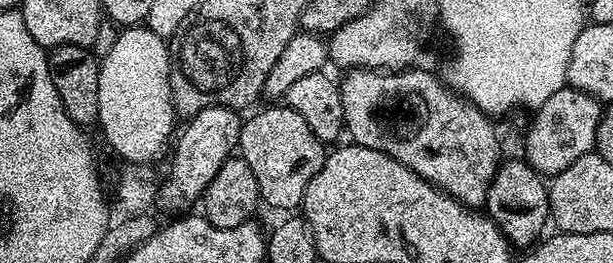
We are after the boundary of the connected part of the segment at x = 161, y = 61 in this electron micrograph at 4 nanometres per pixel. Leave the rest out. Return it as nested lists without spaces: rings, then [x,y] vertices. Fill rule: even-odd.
[[[139,24],[121,31],[122,35],[110,46],[106,59],[101,59],[100,72],[100,104],[98,105],[97,125],[102,126],[102,134],[106,142],[123,158],[126,164],[145,164],[154,162],[162,153],[167,153],[176,134],[174,121],[174,101],[170,87],[170,47],[167,39],[162,39],[154,30],[145,30]]]

